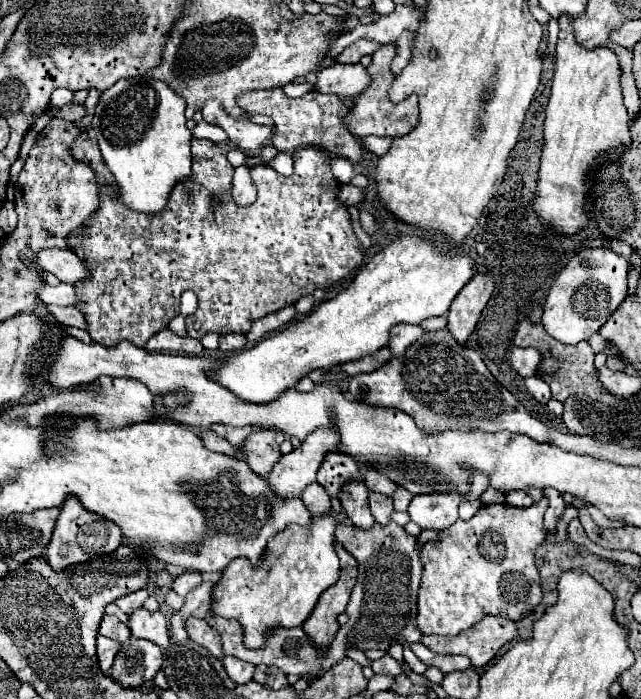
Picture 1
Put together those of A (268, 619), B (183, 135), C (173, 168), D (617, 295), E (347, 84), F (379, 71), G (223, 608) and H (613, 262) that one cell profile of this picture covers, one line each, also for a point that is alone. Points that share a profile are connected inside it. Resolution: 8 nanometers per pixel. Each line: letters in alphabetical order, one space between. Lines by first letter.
A G
B C
D H
E
F

